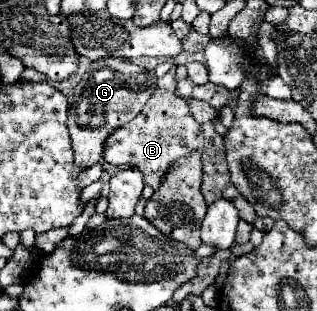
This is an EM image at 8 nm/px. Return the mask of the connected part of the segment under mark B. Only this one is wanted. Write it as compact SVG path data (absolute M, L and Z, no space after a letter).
M170 70L164 78L158 78L158 86L152 98L148 100L148 104L144 106L144 110L132 122L120 126L120 130L114 130L108 136L108 142L104 142L104 160L116 166L124 166L124 164L136 166L144 174L144 182L156 190L162 184L166 170L178 158L188 156L194 150L198 150L204 162L202 194L204 194L206 204L212 204L218 198L226 198L234 202L236 210L240 212L240 218L252 224L256 212L252 210L252 204L246 198L242 198L242 194L230 182L222 136L214 130L212 124L198 124L192 118L192 112L188 110L188 102L178 98L174 90L176 90L176 80L174 80L174 72Z

